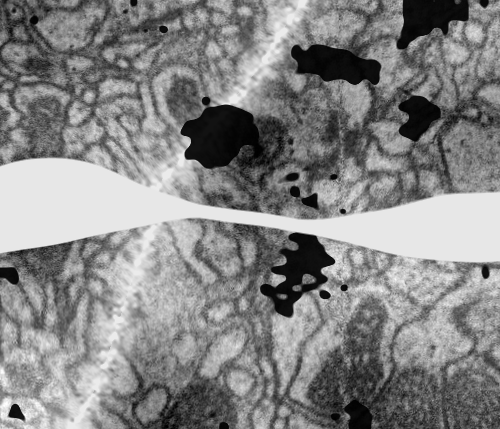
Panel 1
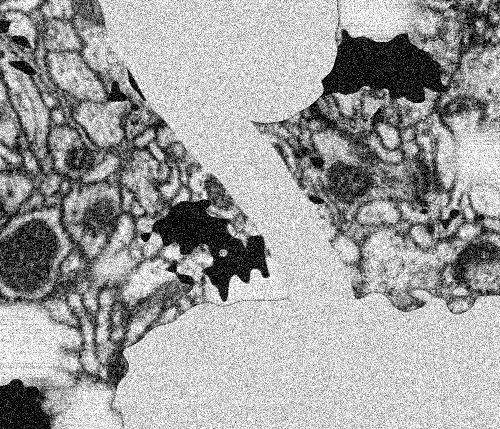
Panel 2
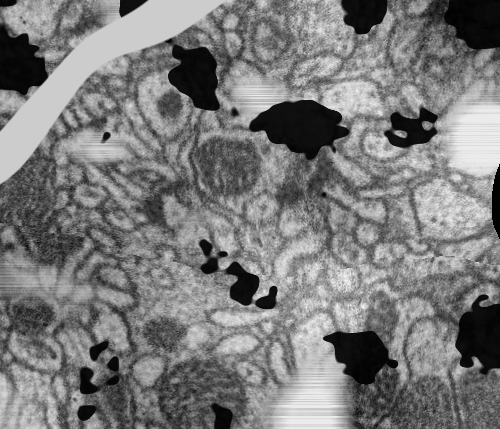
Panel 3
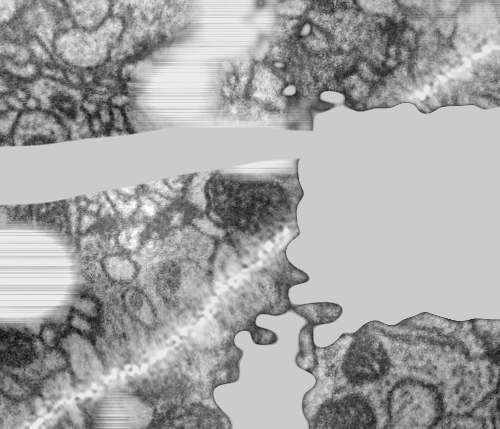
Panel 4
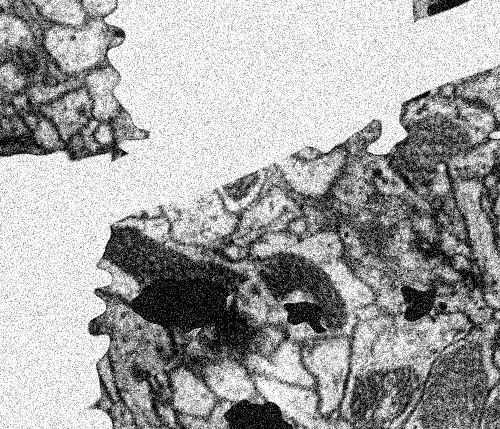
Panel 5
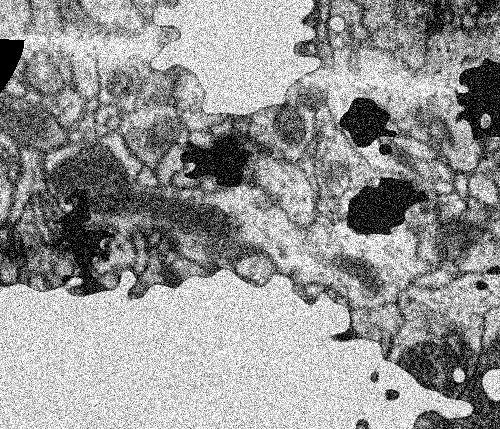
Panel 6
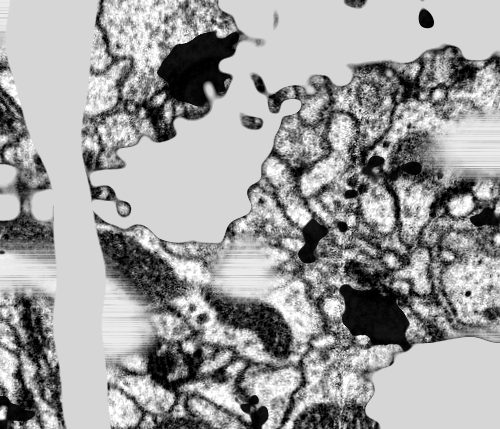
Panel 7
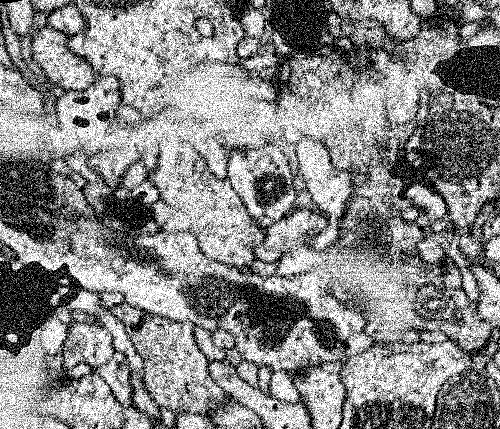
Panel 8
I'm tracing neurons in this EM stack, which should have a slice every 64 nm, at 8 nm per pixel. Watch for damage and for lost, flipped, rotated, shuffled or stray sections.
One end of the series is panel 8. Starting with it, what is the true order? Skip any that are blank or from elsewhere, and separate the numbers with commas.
8, 5, 7, 6, 2, 1, 3, 4

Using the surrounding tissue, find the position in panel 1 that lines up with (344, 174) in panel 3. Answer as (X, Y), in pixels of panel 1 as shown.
(380, 137)

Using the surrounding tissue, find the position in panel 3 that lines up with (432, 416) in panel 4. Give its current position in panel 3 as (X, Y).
(451, 361)

